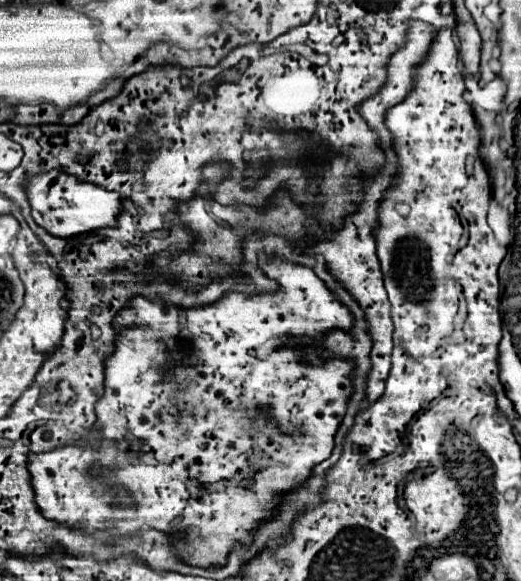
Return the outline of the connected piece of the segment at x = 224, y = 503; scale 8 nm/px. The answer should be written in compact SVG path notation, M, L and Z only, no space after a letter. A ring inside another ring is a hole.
M259 253L259 265L281 285L275 295L245 297L241 293L229 293L213 305L189 311L135 297L129 309L123 309L117 315L115 327L119 329L119 337L115 341L115 353L105 361L105 395L97 401L97 429L103 429L101 449L61 447L29 457L35 501L47 519L83 527L87 531L113 529L113 535L133 535L143 527L165 533L195 527L199 529L197 537L187 539L187 545L181 545L177 553L191 565L223 565L231 545L235 541L249 545L251 531L257 523L271 517L271 509L279 501L275 499L275 493L291 491L303 483L311 475L313 465L331 455L333 435L343 419L347 397L351 395L351 363L329 357L329 363L321 367L301 365L299 347L295 347L291 337L321 337L331 329L349 329L353 323L351 315L313 269L281 259L269 263L263 253ZM175 339L187 339L193 345L195 363L191 365L191 371L179 369L175 371L175 377L165 377L165 347L171 349ZM179 389L187 389L187 395L191 397L191 405L185 405L183 409L171 403ZM257 407L271 407L271 419L257 417ZM93 465L109 469L103 471L103 479L89 479L87 469ZM117 483L119 487L127 487L135 497L135 509L111 509L115 499L111 499L113 493L107 485Z

